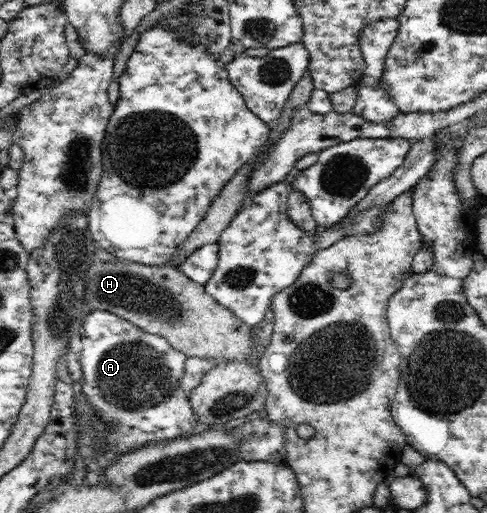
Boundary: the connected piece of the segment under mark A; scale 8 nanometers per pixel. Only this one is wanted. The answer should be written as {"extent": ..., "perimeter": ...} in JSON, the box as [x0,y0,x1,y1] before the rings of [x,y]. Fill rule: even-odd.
{"extent":[79,310,198,453],"perimeter":[[[94,310],[87,313],[83,322],[81,343],[79,363],[83,371],[82,392],[90,399],[99,416],[93,425],[95,427],[108,423],[111,426],[110,431],[104,431],[101,439],[93,440],[97,453],[130,452],[136,446],[147,442],[153,443],[166,438],[176,439],[193,432],[198,423],[196,413],[190,405],[190,395],[184,393],[184,389],[179,386],[187,356],[170,346],[163,336],[146,332],[111,312]]]}

